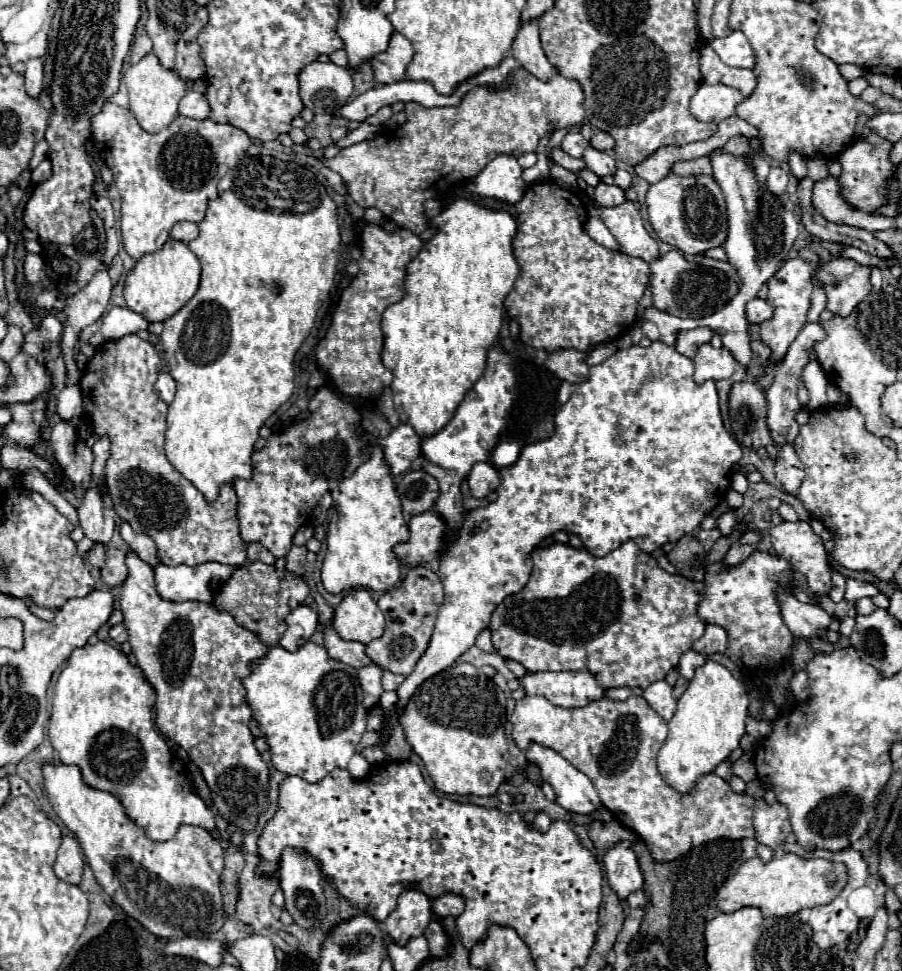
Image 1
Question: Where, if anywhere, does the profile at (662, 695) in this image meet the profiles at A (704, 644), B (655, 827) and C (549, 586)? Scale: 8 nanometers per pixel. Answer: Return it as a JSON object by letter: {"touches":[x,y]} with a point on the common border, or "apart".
{"A":"apart","B":{"touches":[653,708]},"C":{"touches":[653,682]}}

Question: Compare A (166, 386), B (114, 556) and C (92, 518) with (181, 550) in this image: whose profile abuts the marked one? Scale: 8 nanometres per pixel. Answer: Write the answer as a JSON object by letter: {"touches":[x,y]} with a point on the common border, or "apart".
{"A":{"touches":[157,392]},"B":"apart","C":{"touches":[112,507]}}

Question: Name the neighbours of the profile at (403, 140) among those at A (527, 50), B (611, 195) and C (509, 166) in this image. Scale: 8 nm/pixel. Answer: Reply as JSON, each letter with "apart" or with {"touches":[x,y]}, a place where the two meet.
{"A":{"touches":[535,76]},"B":"apart","C":{"touches":[491,161]}}

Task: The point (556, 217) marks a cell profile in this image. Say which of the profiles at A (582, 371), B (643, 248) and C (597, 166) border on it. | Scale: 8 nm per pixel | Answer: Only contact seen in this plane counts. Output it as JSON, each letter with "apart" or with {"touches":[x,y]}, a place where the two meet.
{"A":{"touches":[568,349]},"B":{"touches":[632,257]},"C":"apart"}

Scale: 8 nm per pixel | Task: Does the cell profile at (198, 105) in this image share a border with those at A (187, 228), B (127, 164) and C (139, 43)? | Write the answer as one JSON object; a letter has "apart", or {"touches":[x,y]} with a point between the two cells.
{"A":"apart","B":{"touches":[192,117]},"C":"apart"}

